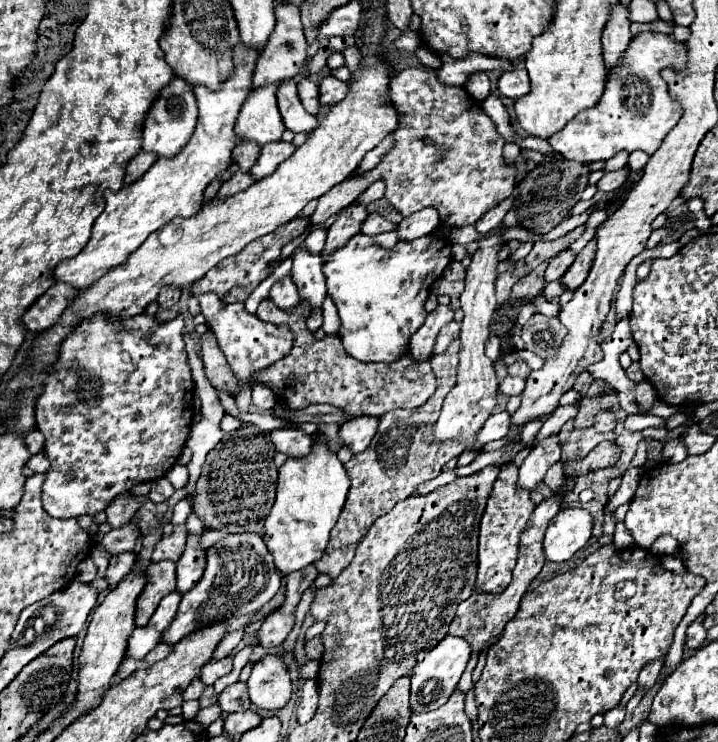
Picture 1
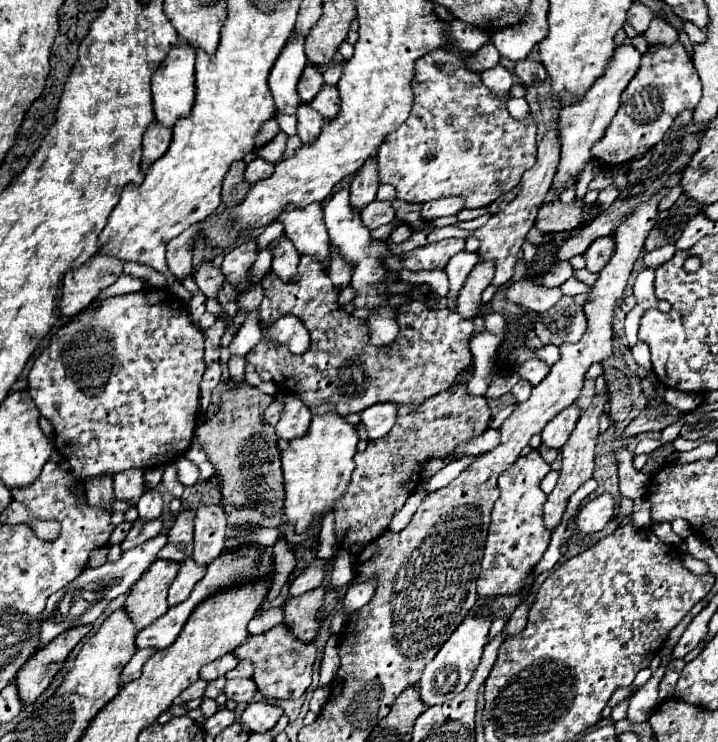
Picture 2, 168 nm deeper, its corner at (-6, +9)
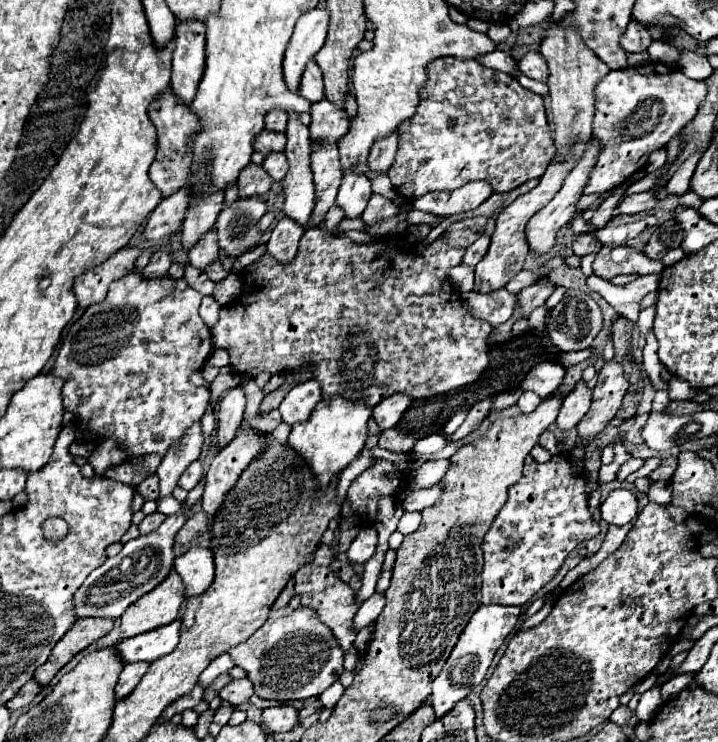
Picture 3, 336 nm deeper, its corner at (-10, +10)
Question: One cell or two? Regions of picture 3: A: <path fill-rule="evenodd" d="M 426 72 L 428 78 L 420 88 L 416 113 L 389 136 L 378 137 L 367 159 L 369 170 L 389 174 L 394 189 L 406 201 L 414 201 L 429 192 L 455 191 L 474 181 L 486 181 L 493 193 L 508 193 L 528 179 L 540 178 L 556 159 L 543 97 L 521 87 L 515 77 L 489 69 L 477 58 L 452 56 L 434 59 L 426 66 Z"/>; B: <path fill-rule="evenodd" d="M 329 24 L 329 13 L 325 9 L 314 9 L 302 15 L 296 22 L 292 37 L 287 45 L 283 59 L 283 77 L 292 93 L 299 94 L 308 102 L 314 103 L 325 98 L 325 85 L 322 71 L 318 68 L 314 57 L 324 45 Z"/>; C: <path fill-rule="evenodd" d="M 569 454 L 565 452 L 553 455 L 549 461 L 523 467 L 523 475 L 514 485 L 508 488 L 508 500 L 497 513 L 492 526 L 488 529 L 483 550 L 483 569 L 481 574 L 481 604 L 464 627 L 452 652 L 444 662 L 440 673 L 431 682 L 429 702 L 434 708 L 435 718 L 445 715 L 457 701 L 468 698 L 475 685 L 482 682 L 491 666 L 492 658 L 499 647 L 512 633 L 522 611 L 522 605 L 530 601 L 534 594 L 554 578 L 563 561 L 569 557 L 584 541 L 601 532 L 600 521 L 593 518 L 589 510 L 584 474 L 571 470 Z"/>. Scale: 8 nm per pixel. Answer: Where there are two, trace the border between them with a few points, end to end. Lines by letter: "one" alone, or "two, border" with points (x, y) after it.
A: two, border (396, 131), (396, 150), (388, 170), (389, 173)
B: two, border (313, 60), (305, 66), (300, 77), (298, 93)
C: two, border (481, 604), (518, 604), (520, 606)

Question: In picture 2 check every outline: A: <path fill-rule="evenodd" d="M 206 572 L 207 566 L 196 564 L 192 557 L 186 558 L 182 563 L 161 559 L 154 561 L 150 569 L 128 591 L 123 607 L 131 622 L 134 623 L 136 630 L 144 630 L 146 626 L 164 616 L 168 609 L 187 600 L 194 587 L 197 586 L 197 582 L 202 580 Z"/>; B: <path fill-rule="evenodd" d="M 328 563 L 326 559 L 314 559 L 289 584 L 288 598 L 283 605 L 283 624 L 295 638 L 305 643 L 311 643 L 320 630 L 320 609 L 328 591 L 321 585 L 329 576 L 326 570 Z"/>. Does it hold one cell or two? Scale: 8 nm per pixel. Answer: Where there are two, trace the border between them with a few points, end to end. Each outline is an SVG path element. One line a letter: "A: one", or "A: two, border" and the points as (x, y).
A: two, border (181, 563), (168, 588), (166, 598), (170, 607)
B: two, border (321, 586), (304, 591), (288, 597)

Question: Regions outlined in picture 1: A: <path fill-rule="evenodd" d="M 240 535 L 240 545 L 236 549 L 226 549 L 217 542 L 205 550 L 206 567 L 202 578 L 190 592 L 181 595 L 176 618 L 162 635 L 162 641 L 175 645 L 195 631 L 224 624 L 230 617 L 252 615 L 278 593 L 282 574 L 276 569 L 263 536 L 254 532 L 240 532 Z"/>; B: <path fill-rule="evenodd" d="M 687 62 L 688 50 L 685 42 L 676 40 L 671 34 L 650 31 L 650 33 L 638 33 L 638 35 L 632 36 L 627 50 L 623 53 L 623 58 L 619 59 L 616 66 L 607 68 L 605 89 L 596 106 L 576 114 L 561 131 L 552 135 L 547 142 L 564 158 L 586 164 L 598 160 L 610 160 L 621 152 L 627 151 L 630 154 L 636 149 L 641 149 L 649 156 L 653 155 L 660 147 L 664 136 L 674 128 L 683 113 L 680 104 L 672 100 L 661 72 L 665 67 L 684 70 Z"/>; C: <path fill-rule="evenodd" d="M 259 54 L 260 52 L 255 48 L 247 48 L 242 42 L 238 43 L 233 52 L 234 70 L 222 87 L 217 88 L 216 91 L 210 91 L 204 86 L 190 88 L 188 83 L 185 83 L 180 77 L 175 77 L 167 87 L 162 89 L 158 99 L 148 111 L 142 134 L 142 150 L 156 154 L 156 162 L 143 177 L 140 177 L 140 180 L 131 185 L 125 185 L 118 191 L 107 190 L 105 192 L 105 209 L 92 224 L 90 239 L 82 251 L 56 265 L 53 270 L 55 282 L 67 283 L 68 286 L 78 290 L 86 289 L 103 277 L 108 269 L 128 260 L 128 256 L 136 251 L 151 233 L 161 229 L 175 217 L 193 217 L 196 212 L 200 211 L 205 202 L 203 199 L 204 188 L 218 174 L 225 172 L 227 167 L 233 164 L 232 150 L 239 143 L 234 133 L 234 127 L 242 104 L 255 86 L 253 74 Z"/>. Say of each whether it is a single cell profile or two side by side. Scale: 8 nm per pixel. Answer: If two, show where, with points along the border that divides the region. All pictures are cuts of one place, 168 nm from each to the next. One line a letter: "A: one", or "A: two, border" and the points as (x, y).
A: one
B: one
C: two, border (193, 88), (192, 92), (197, 109), (193, 133), (187, 143), (174, 156), (157, 158)

